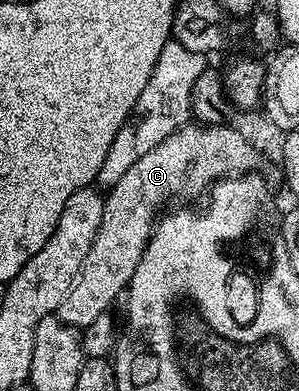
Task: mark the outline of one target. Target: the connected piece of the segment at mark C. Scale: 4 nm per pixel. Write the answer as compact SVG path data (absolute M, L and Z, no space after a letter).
M230 124L181 126L168 136L168 140L156 144L152 152L140 156L140 160L124 172L124 177L109 187L105 195L104 220L100 220L96 240L88 256L84 256L80 272L58 305L56 316L59 321L83 330L97 316L107 313L118 297L123 297L136 272L136 264L140 264L140 256L144 256L146 241L154 232L156 219L165 202L173 198L198 198L202 193L203 197L214 183L251 173L257 167L254 166L258 162L257 148L232 127Z

